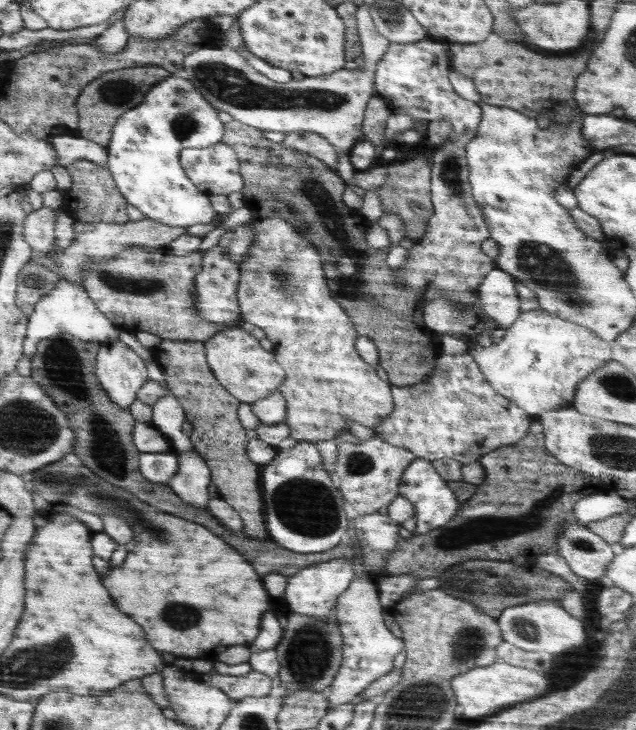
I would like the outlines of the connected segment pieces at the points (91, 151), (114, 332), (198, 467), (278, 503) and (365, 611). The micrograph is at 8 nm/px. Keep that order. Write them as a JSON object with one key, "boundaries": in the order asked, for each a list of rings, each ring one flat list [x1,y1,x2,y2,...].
{"boundaries":[[[61,135,52,138,52,146,56,148,60,158,60,165,67,167,74,161,88,160,96,166,108,166,107,147,80,135]],[[61,279,57,288,52,289,37,302,34,312,29,315,28,337,25,339,24,356,29,359,36,354,36,344,44,338,54,337,56,335,74,336,79,340,98,340,99,342,117,341,120,328,112,325,110,320,100,312,94,305,94,301,88,296,85,287,76,285]],[[180,451,177,453,178,467,175,476,168,479,168,486,180,499,198,507,207,509,208,486,211,482,211,471,206,460,198,451]],[[296,441,290,450,277,452,274,459,260,469,260,488,269,539,300,554,326,552,338,546,348,530,344,499,327,463,312,442]],[[359,572,349,587,338,596,335,604,336,621,340,624,344,649,340,669,328,689,329,709,350,703,374,681,389,674,392,661,402,651,403,640,396,638,383,619,377,584,365,573]]]}

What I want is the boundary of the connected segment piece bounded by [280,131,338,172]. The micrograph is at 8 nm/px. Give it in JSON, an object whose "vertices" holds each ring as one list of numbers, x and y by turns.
{"vertices":[[307,131,286,133,286,138,280,143,314,156,326,163,334,172,338,172,338,154,335,147,322,135]]}

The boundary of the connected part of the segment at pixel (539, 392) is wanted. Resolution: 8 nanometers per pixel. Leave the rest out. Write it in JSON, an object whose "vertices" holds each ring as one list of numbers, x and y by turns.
{"vertices":[[540,308,520,312,500,341,488,347,471,345,468,352,496,392,529,415,571,406,578,384,612,359,612,350,611,343,567,321]]}

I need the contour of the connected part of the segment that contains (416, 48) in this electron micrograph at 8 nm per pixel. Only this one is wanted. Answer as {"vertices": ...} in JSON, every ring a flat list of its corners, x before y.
{"vertices":[[430,38,415,43,390,43,386,53,376,65,375,91,388,105,392,115,406,114,415,122,446,120,454,132,452,137,460,146,465,147,475,137,482,118,481,108,476,103,481,100,476,85,464,74,452,70,449,43]]}

